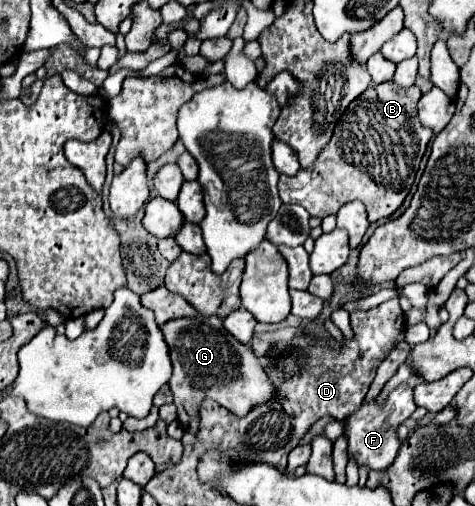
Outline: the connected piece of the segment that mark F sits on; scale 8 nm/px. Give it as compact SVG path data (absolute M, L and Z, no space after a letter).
M399 384L397 388L393 388L381 406L377 404L377 398L373 398L371 402L363 402L345 420L343 434L347 436L347 454L351 444L351 458L355 458L357 466L365 466L369 470L387 470L397 456L397 426L401 426L415 408L417 406L413 402L413 388L409 384Z

